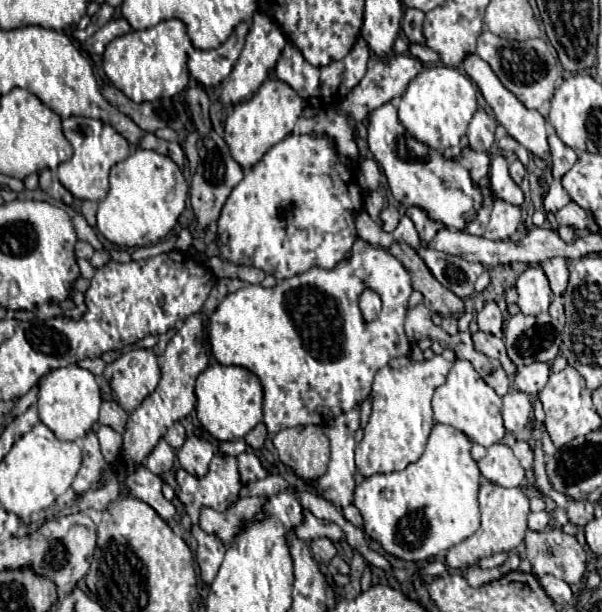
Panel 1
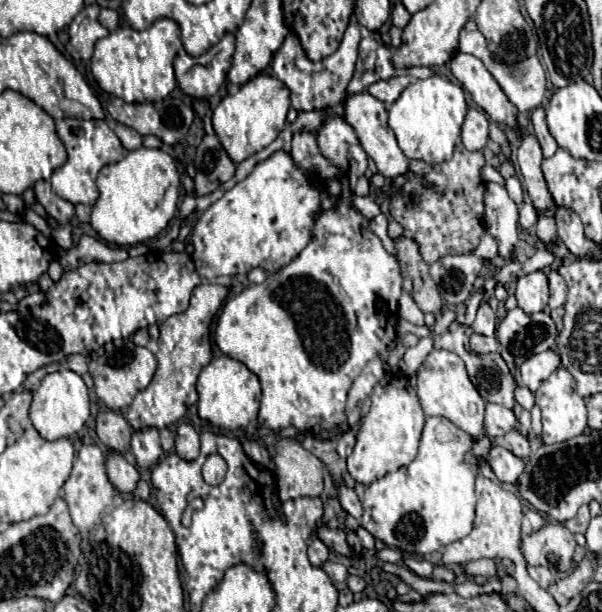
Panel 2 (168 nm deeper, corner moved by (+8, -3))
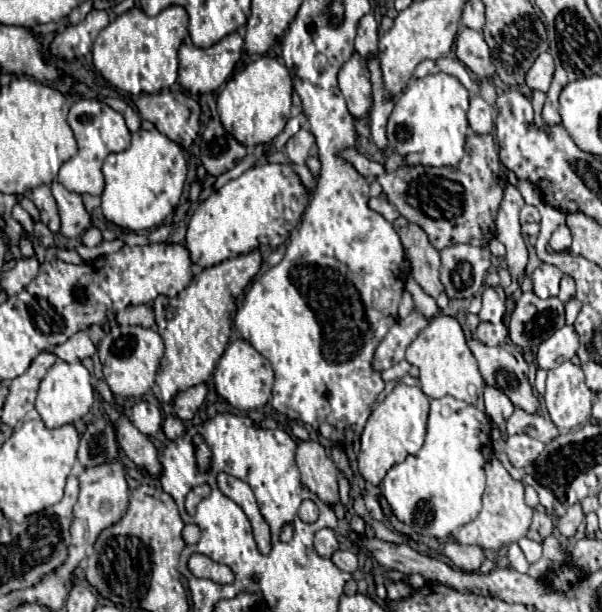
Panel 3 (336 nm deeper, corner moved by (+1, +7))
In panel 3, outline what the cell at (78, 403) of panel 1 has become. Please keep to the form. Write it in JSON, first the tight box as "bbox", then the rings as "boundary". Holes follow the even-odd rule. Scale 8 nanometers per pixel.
{"bbox":[36,362,94,428],"boundary":[[[56,362],[40,382],[36,410],[48,428],[58,428],[82,420],[90,412],[92,402],[94,402],[94,388],[92,388],[90,372],[80,362],[72,362],[72,364]]]}

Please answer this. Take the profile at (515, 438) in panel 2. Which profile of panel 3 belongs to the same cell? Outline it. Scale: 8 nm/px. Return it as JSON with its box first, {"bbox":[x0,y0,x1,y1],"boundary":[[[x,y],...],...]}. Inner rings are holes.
{"bbox":[506,410,560,444],"boundary":[[[514,410],[514,414],[506,420],[506,430],[508,434],[530,434],[544,444],[548,444],[560,434],[552,420],[546,420],[538,414],[522,414],[522,410]]]}

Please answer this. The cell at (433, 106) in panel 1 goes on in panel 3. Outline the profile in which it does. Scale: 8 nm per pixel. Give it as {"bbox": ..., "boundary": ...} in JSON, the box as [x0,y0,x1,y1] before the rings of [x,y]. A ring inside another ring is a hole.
{"bbox":[388,74,470,166],"boundary":[[[430,74],[410,80],[388,118],[388,146],[402,156],[406,166],[456,166],[464,156],[468,100],[470,92],[454,76]]]}

